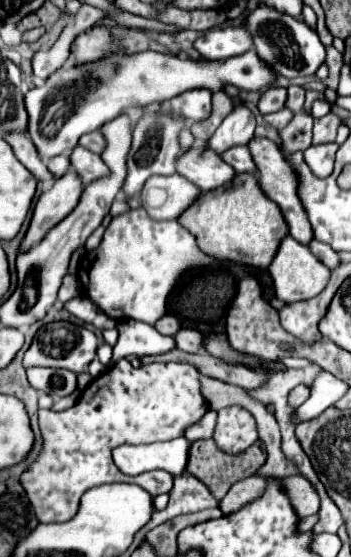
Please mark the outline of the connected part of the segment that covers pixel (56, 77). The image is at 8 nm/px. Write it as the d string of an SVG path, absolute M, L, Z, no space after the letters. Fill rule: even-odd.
M145 51L137 55L113 55L103 61L87 63L81 67L71 65L67 69L59 69L41 87L31 89L25 95L25 109L29 115L27 133L33 139L41 159L51 159L55 155L71 153L81 135L101 129L101 125L105 125L107 121L115 119L117 115L129 109L143 109L149 103L173 99L179 93L193 87L207 87L211 91L221 91L225 83L231 83L235 87L249 89L249 91L265 89L273 85L275 77L277 75L271 71L271 67L265 65L255 51L247 51L227 61L193 61L193 59L171 57L153 51ZM85 83L91 83L91 91L85 97L77 97L73 101L71 113L65 113L65 117L55 119L53 113L45 111L47 107L45 101L53 97L59 89L83 87Z

